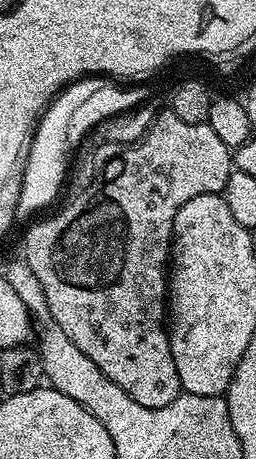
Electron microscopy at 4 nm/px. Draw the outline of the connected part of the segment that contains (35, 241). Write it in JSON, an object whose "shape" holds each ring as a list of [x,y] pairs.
{"shape":[[[178,114],[160,116],[160,120],[156,120],[156,128],[150,128],[148,136],[140,140],[140,148],[132,148],[132,152],[128,152],[128,156],[124,156],[124,168],[120,168],[120,172],[116,172],[116,180],[112,180],[112,184],[104,184],[104,188],[92,188],[92,192],[84,192],[84,196],[80,196],[80,200],[76,200],[76,204],[68,204],[68,208],[64,208],[64,212],[60,212],[60,216],[56,216],[56,220],[48,220],[48,224],[40,224],[40,228],[32,228],[32,232],[28,232],[28,252],[22,258],[38,277],[38,283],[42,286],[42,294],[46,294],[46,306],[50,306],[50,314],[54,318],[54,322],[58,322],[58,326],[62,326],[62,331],[70,337],[70,342],[74,342],[74,346],[78,346],[78,350],[82,350],[82,354],[86,354],[86,358],[90,358],[90,362],[94,362],[94,366],[98,366],[98,370],[102,370],[102,374],[106,374],[106,378],[110,378],[110,382],[122,386],[122,390],[126,390],[126,394],[130,394],[130,398],[134,398],[134,402],[138,402],[138,406],[147,408],[170,406],[170,402],[174,402],[174,398],[178,398],[182,394],[166,327],[166,297],[170,279],[174,218],[178,214],[178,210],[182,206],[186,206],[186,202],[190,202],[190,198],[198,198],[198,194],[210,194],[211,192],[223,193],[226,178],[230,178],[233,170],[233,153],[226,146],[226,142],[222,142],[222,138],[218,138],[218,134],[214,134],[214,130],[210,130],[207,122],[203,124],[182,122],[182,118],[178,118]]]}

